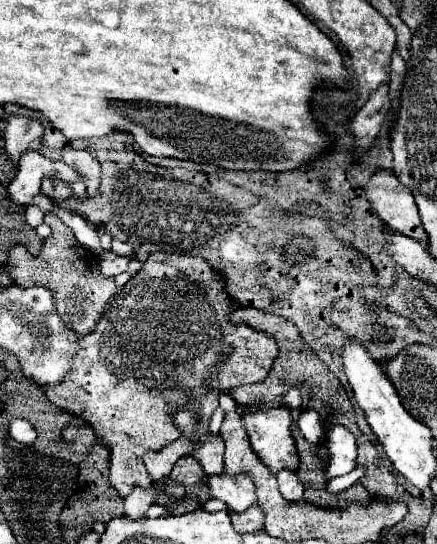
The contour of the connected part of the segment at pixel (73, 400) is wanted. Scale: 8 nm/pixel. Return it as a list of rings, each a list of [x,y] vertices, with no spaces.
[[[224,287],[220,289],[220,295],[216,299],[194,299],[194,297],[176,297],[176,301],[112,301],[106,309],[106,313],[100,317],[96,329],[90,333],[90,335],[84,335],[80,337],[80,351],[76,353],[74,357],[74,363],[72,363],[72,373],[70,377],[66,377],[60,385],[56,387],[46,387],[46,397],[60,409],[64,409],[66,413],[72,413],[76,417],[82,417],[92,429],[94,429],[94,435],[102,441],[104,447],[108,447],[110,451],[110,485],[118,491],[120,497],[126,497],[130,495],[134,487],[148,487],[150,485],[150,479],[148,479],[148,473],[146,473],[146,467],[142,465],[142,455],[152,449],[152,447],[162,447],[162,445],[168,445],[170,441],[174,441],[180,431],[172,425],[172,421],[168,419],[168,409],[170,411],[178,411],[182,409],[188,399],[194,399],[194,397],[200,397],[204,395],[206,391],[210,389],[218,389],[222,393],[228,393],[228,389],[232,387],[238,387],[238,385],[244,385],[244,383],[258,383],[262,379],[266,379],[270,367],[272,367],[272,361],[274,357],[278,355],[278,349],[276,349],[276,343],[272,337],[268,337],[266,333],[260,333],[260,331],[254,331],[250,329],[248,325],[234,325],[230,323],[228,319],[228,313],[234,309],[234,305],[230,303]]]

